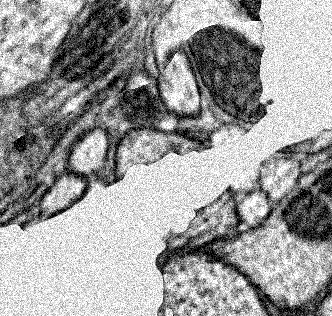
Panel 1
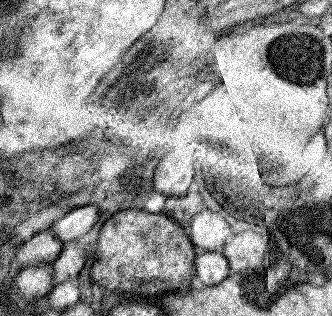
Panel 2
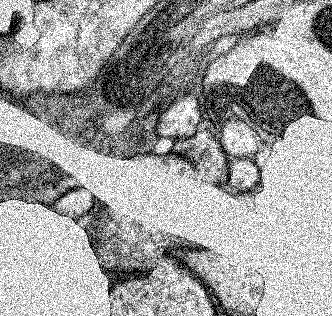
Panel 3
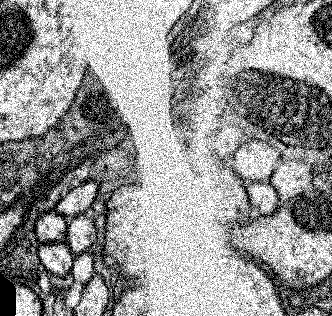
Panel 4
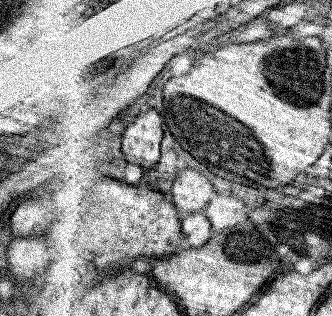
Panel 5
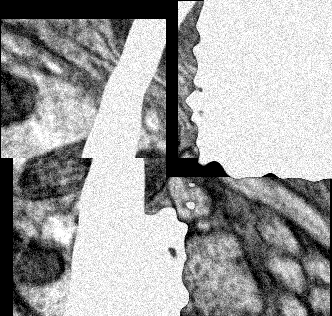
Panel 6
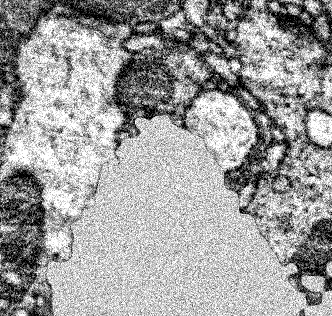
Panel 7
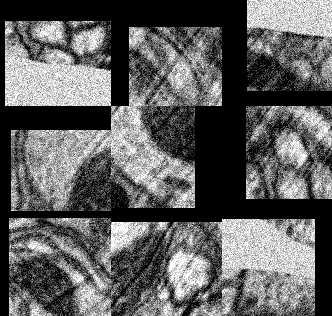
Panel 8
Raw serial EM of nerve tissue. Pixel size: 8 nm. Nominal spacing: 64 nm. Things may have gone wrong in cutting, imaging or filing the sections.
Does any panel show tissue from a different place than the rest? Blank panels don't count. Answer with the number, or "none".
7

